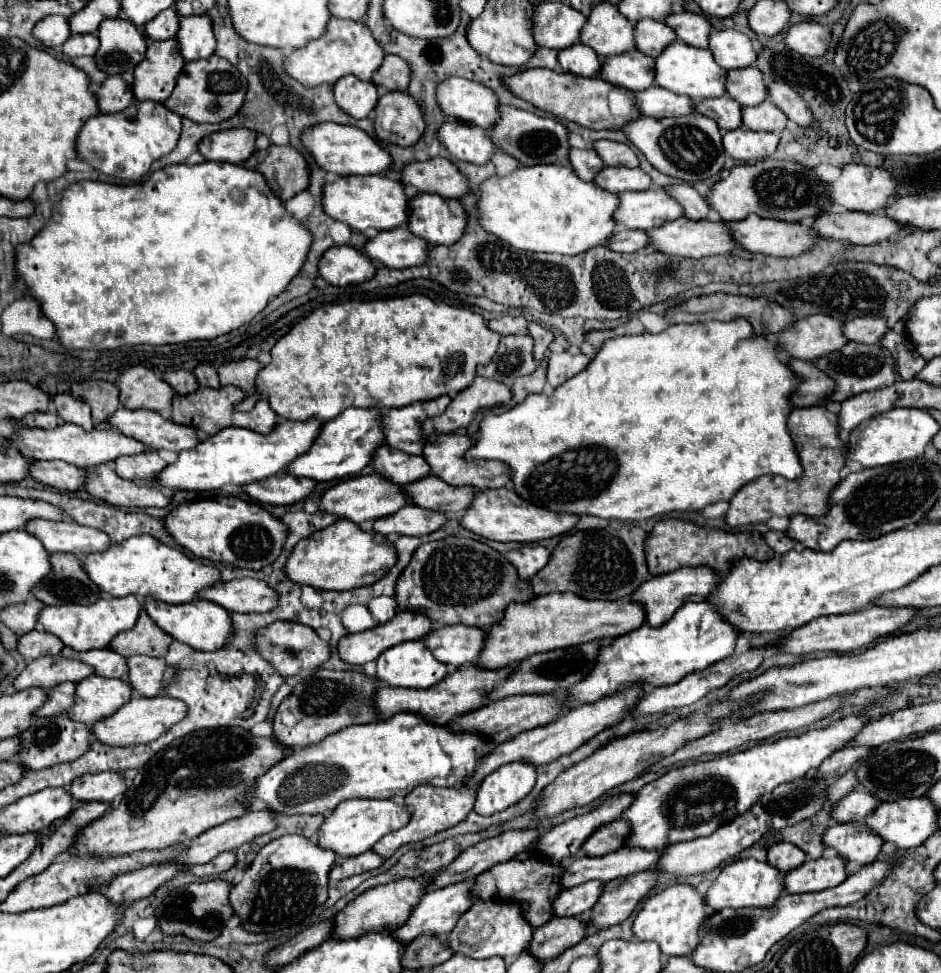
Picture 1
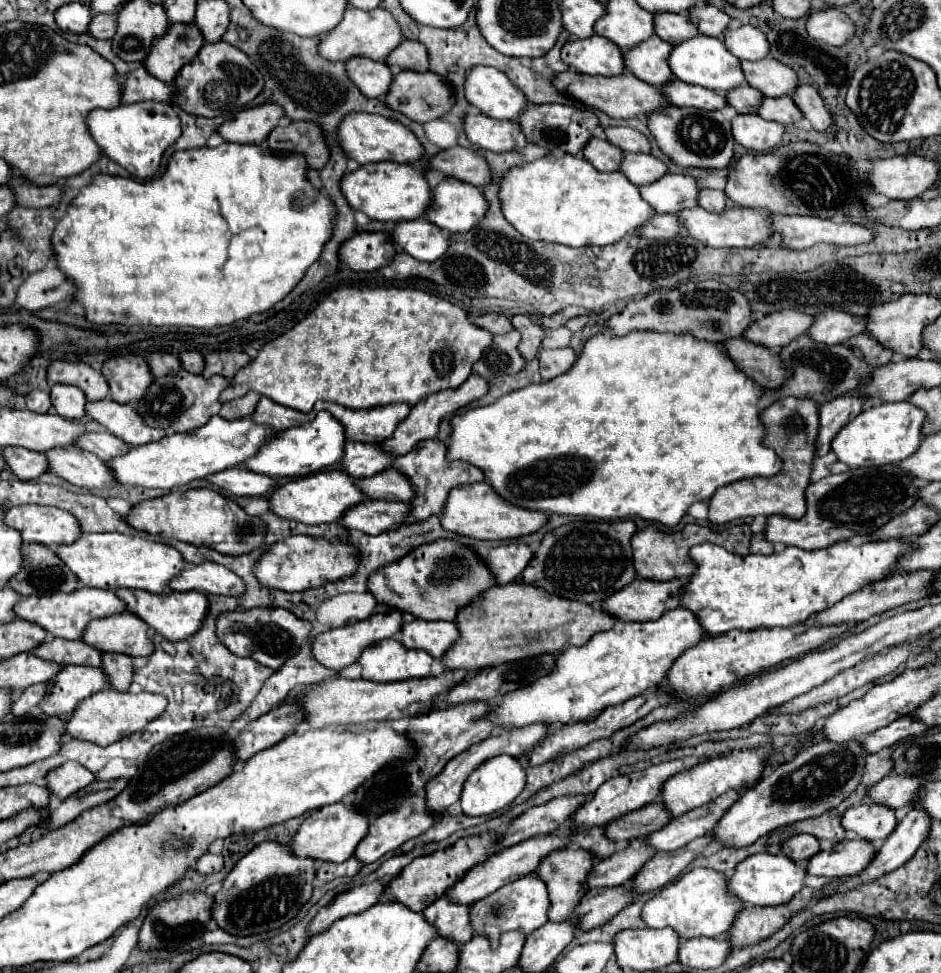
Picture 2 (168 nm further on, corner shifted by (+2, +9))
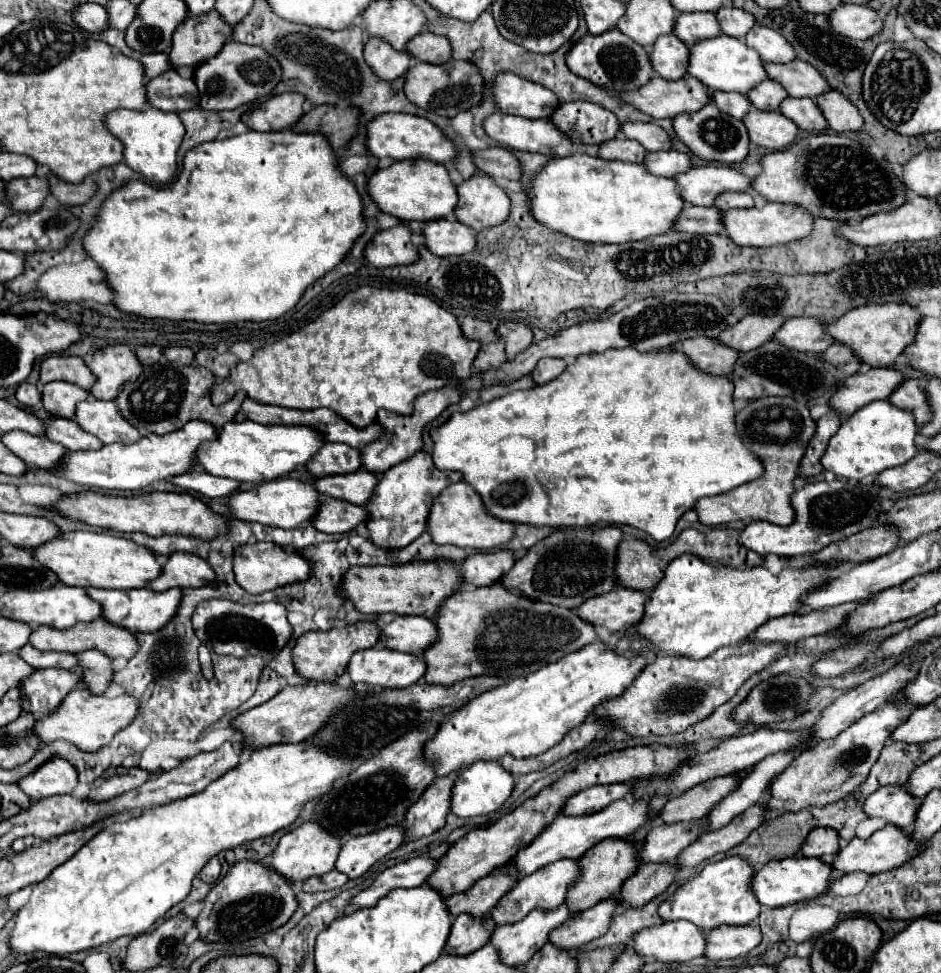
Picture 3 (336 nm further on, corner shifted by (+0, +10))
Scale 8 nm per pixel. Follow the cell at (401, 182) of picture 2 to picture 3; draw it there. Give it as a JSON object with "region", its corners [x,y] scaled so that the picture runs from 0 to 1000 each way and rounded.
{"region":[[[425,164],[419,166],[414,173],[400,175],[391,187],[391,197],[406,218],[417,220],[431,228],[434,226],[455,228],[478,222],[487,210],[485,189],[478,185],[474,171],[451,164]]]}

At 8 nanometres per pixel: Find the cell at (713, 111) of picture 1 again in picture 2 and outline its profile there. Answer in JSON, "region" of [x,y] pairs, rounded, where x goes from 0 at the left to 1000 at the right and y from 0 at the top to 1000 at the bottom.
{"region":[[[786,87],[778,94],[774,94],[769,100],[772,100],[772,106],[782,112],[782,116],[791,116],[791,118],[799,116],[801,118],[808,108],[806,104],[810,102],[810,96],[797,87]]]}

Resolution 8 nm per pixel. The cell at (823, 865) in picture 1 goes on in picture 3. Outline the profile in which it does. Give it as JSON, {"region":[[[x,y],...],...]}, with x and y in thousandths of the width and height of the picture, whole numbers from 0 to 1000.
{"region":[[[950,847],[939,849],[937,853],[929,855],[925,861],[916,863],[916,861],[908,861],[901,869],[897,869],[888,884],[886,884],[886,894],[895,894],[895,896],[920,896],[920,898],[935,898],[935,896],[944,896],[950,894],[963,886],[967,886],[971,880],[976,880],[980,876],[980,867],[969,863],[965,855],[961,855],[959,851],[952,851]]]}

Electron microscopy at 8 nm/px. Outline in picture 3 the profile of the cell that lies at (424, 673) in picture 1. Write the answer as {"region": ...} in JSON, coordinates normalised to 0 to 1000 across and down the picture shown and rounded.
{"region":[[[397,664],[378,670],[372,676],[368,691],[376,703],[387,703],[404,709],[431,707],[451,695],[453,682],[446,674],[434,674],[406,664]]]}

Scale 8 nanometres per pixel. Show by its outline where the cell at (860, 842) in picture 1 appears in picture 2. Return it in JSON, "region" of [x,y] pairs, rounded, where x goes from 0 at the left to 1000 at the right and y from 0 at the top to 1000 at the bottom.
{"region":[[[918,825],[899,831],[899,836],[895,838],[895,850],[899,854],[912,856],[912,860],[918,864],[935,866],[950,854],[952,840],[950,834],[939,827]]]}

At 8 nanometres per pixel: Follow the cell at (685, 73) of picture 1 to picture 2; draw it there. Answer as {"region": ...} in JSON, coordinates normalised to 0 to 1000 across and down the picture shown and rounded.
{"region":[[[740,36],[735,40],[729,40],[721,46],[716,46],[712,61],[710,61],[712,73],[716,75],[718,81],[735,87],[744,87],[750,91],[757,91],[761,96],[772,96],[776,91],[782,91],[791,87],[791,77],[786,71],[786,61],[782,61],[765,40],[761,38],[750,38],[750,36]]]}

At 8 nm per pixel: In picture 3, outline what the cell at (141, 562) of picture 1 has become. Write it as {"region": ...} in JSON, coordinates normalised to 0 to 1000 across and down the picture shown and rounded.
{"region":[[[72,547],[51,555],[34,565],[34,571],[55,586],[70,602],[83,604],[153,604],[157,596],[166,594],[172,586],[170,576],[157,563],[140,555],[104,547]]]}

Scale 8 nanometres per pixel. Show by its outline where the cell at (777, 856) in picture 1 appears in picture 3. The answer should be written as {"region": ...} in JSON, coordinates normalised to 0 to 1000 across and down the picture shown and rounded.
{"region":[[[865,851],[854,869],[852,869],[852,880],[865,880],[865,882],[876,882],[876,880],[886,880],[893,874],[891,867],[891,855],[886,851]]]}

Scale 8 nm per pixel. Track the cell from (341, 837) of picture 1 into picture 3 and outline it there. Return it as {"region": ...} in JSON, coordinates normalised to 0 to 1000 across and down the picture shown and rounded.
{"region":[[[323,845],[321,849],[312,851],[310,855],[304,855],[298,861],[295,869],[291,872],[291,876],[285,884],[285,892],[295,896],[298,900],[302,900],[308,909],[317,909],[332,900],[342,900],[342,898],[355,894],[355,886],[361,876],[361,869],[363,869],[363,865],[357,859],[349,857],[344,851],[340,851],[340,847]]]}

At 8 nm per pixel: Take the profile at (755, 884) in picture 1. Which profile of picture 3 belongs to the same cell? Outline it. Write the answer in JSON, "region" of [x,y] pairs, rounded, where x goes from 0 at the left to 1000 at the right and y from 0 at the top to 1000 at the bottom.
{"region":[[[844,880],[844,882],[833,882],[827,886],[823,884],[803,896],[803,902],[799,904],[799,917],[803,919],[806,927],[816,933],[829,933],[829,931],[837,931],[837,929],[846,929],[846,927],[859,927],[859,925],[871,923],[880,917],[882,898],[884,898],[884,890],[880,886],[874,886],[871,882]]]}

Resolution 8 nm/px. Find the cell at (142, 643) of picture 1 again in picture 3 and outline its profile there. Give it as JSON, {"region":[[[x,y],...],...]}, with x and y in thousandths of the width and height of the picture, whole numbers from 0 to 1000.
{"region":[[[108,635],[91,639],[91,641],[81,641],[79,645],[72,645],[72,647],[60,647],[60,645],[51,645],[51,643],[40,643],[34,650],[32,660],[34,660],[36,666],[43,666],[43,668],[77,670],[77,672],[102,666],[102,668],[111,670],[117,676],[134,676],[134,678],[138,678],[147,670],[147,660],[145,660],[145,656],[142,656],[140,650],[134,650],[132,645],[121,643],[121,641],[117,641],[117,639],[108,637]]]}

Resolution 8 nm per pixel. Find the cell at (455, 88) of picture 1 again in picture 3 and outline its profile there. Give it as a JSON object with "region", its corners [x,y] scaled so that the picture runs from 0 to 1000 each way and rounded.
{"region":[[[540,74],[527,78],[523,97],[531,115],[557,121],[584,121],[595,109],[595,101],[582,90],[576,90],[576,86]]]}

